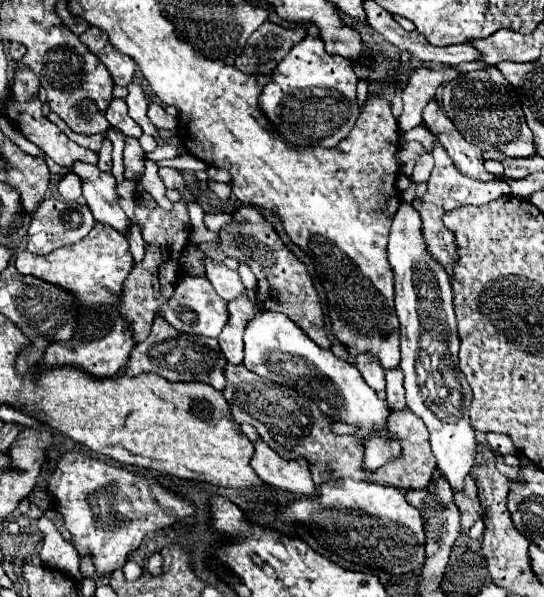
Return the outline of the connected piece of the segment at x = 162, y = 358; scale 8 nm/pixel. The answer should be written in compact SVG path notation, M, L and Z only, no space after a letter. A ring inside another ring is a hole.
M156 317L148 339L134 347L130 361L126 363L126 375L140 375L144 371L152 371L170 381L202 381L222 391L226 387L224 365L226 365L226 359L222 357L222 351L216 339L178 333L178 329L174 329L162 317Z

